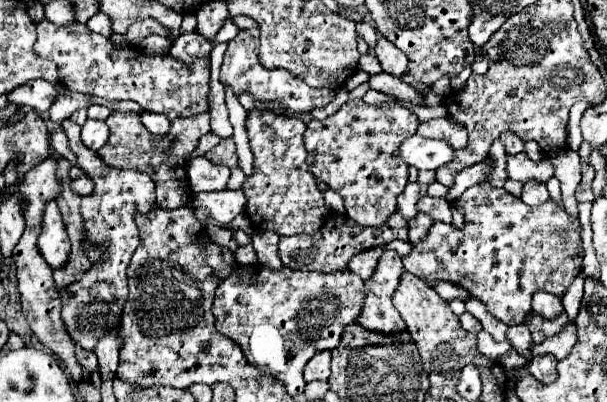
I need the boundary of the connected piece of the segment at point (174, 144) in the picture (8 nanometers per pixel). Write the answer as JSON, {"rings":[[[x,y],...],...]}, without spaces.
{"rings":[[[113,111],[105,123],[109,125],[111,135],[107,139],[107,145],[103,145],[97,151],[101,161],[115,169],[135,169],[147,173],[155,181],[159,207],[163,209],[183,207],[191,197],[191,189],[187,187],[187,161],[189,161],[187,155],[197,145],[199,137],[203,137],[209,131],[209,113],[175,119],[171,125],[171,133],[163,137],[149,133],[143,127],[141,117],[137,113]]]}

